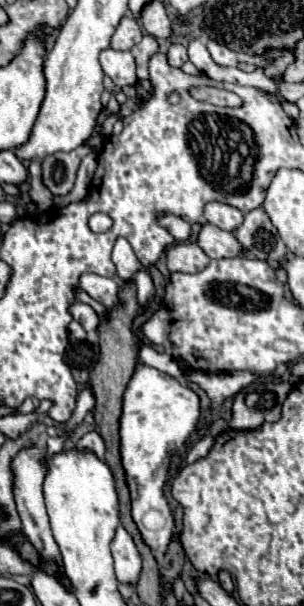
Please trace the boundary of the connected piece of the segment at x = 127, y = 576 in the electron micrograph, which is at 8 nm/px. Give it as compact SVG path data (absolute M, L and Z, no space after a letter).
M118 526L114 534L114 542L110 544L112 556L114 556L114 568L116 568L116 578L120 584L136 584L138 574L142 572L142 560L140 554L130 538L130 534Z

